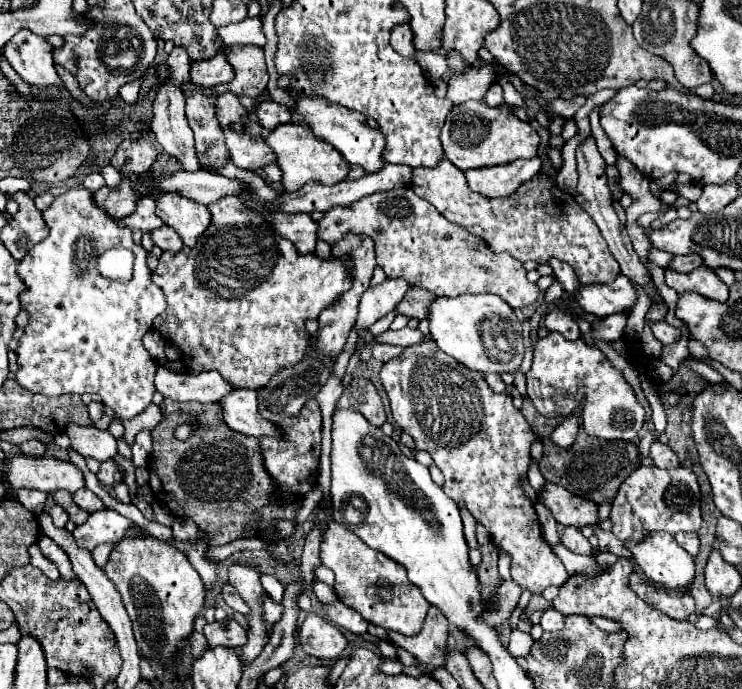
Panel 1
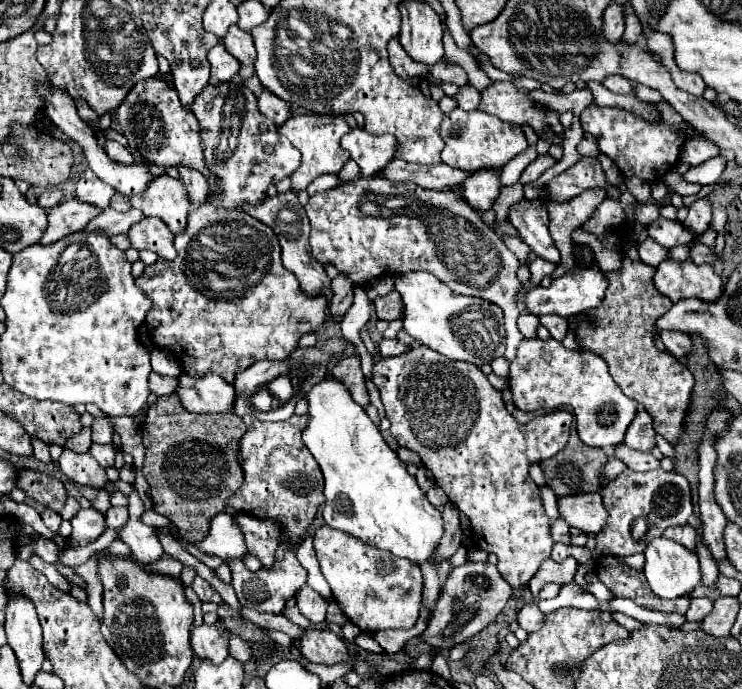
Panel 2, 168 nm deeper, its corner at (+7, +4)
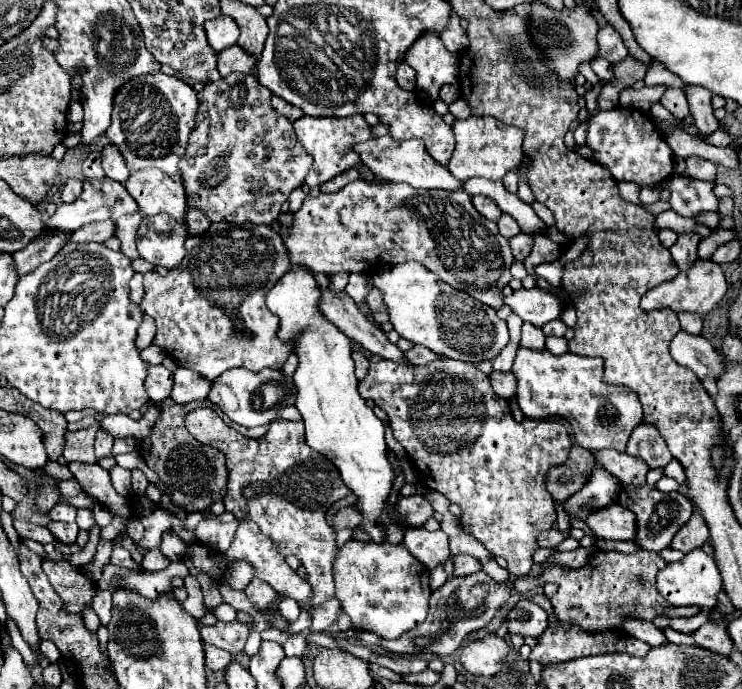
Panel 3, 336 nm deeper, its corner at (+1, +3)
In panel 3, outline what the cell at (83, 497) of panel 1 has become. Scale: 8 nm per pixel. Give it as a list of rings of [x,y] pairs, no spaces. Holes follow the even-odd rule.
[[[57,503],[53,509],[51,509],[51,519],[53,521],[63,521],[63,523],[69,523],[69,521],[75,521],[75,515],[77,515],[77,509],[69,503]]]

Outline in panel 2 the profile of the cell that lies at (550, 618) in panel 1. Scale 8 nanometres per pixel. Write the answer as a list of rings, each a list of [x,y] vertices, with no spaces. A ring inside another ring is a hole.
[[[525,604],[519,614],[517,614],[517,622],[519,622],[519,628],[523,628],[525,632],[537,632],[541,628],[541,622],[543,622],[543,614],[541,610],[537,608],[537,604]]]

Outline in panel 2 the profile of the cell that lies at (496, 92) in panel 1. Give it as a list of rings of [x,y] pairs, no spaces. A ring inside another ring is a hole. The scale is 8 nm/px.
[[[465,84],[465,86],[459,88],[459,92],[453,96],[453,100],[457,102],[459,108],[463,108],[465,112],[469,112],[469,110],[475,110],[477,108],[477,104],[481,100],[481,94],[471,84]]]

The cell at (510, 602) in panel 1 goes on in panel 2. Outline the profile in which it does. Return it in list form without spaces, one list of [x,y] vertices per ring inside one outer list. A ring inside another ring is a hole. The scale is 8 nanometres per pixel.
[[[467,562],[459,568],[453,568],[445,586],[439,592],[437,604],[433,608],[433,618],[429,620],[425,632],[419,634],[419,640],[427,642],[435,650],[443,648],[449,650],[451,646],[461,644],[467,638],[479,634],[483,628],[487,628],[497,618],[497,614],[511,598],[511,594],[513,594],[511,586],[503,580],[499,570],[489,562],[485,564]]]

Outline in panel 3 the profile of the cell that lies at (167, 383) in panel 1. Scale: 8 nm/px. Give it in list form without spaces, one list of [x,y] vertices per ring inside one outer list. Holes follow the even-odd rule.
[[[151,365],[149,375],[145,379],[145,387],[147,387],[149,399],[153,403],[167,399],[171,395],[171,387],[173,387],[171,373],[163,365]]]

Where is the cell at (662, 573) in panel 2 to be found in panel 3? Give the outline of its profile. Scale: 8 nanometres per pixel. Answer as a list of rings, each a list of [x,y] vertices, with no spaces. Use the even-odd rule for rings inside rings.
[[[703,549],[689,551],[681,561],[667,563],[657,575],[657,591],[675,607],[679,605],[697,605],[697,607],[715,607],[715,595],[723,589],[723,581],[713,557],[709,557]]]

